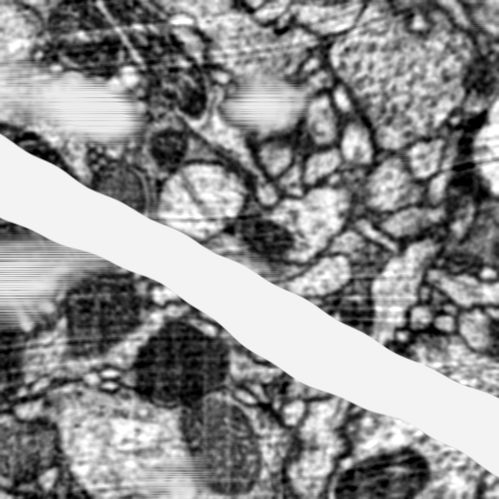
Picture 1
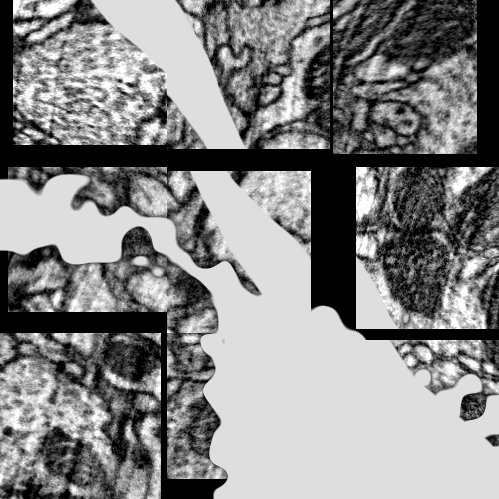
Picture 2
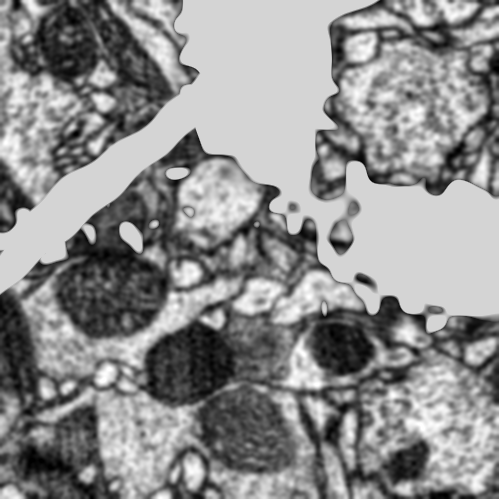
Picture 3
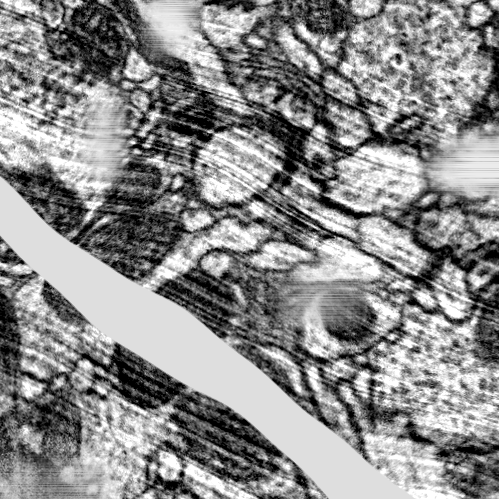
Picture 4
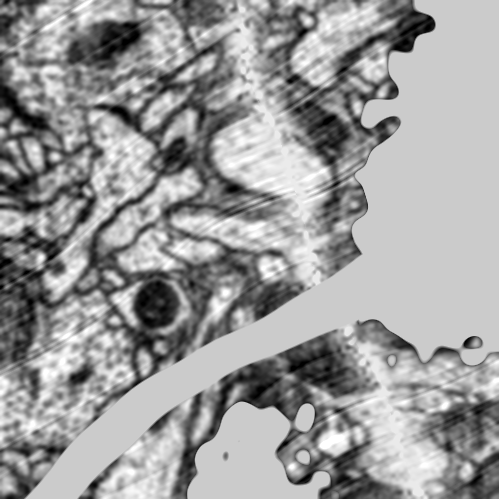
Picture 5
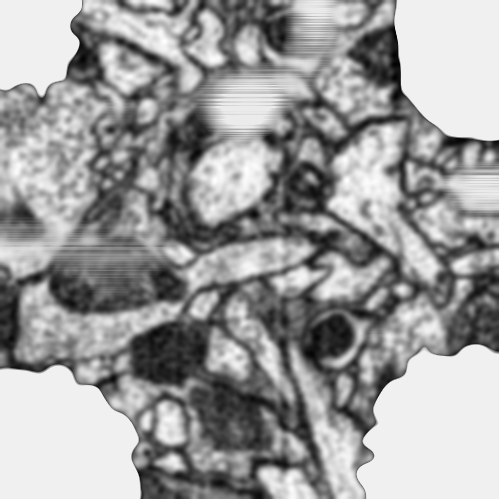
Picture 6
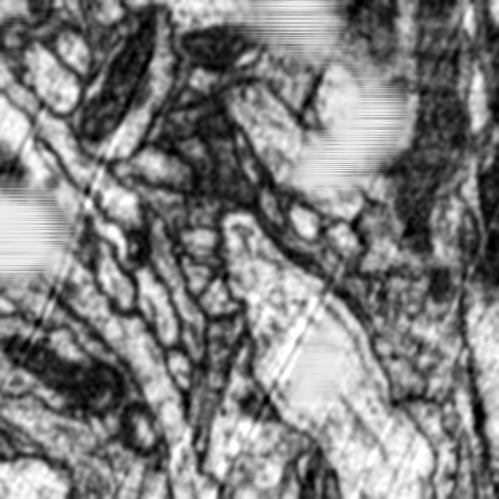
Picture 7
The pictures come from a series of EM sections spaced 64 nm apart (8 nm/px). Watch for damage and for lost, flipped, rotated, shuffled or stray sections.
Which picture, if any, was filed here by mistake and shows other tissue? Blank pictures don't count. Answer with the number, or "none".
7

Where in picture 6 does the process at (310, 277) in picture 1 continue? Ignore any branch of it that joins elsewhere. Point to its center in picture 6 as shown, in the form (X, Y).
(347, 283)

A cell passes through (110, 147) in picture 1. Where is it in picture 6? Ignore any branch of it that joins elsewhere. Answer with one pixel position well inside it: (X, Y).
(149, 109)

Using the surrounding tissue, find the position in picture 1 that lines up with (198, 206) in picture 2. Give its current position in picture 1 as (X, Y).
(258, 172)

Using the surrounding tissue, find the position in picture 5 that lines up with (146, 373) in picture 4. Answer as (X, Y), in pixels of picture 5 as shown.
(334, 367)

